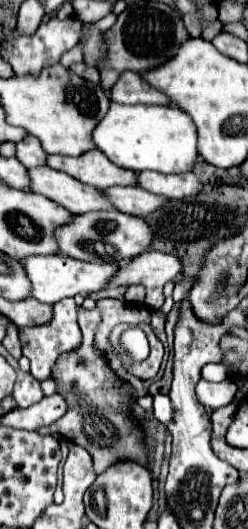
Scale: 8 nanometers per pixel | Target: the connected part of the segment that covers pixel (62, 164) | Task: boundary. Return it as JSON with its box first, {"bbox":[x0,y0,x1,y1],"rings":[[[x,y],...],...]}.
{"bbox":[46,149,136,189],"rings":[[[92,149],[80,157],[64,157],[64,155],[48,155],[46,165],[72,175],[74,179],[92,185],[96,189],[106,189],[112,185],[136,185],[136,173],[114,165],[102,151]]]}

